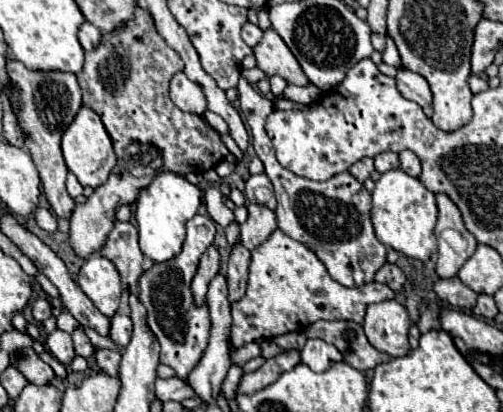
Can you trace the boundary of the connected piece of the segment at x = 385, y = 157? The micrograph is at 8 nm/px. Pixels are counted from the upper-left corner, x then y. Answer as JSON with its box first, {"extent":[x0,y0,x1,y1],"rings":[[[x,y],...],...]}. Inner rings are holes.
{"extent":[375,152,399,172],"rings":[[[381,152],[375,156],[375,170],[377,172],[389,172],[399,168],[399,156],[395,152]]]}

